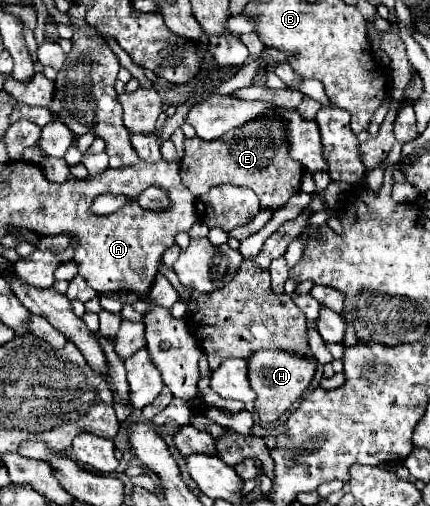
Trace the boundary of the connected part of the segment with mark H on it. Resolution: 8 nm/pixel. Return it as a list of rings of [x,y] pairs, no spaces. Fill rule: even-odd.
[[[270,349],[256,351],[248,359],[248,367],[250,367],[250,385],[256,391],[254,409],[258,411],[262,423],[274,423],[284,413],[288,413],[290,407],[310,387],[310,381],[316,371],[314,363],[306,363],[306,359],[298,359],[298,355],[288,355],[288,351],[270,351]]]

